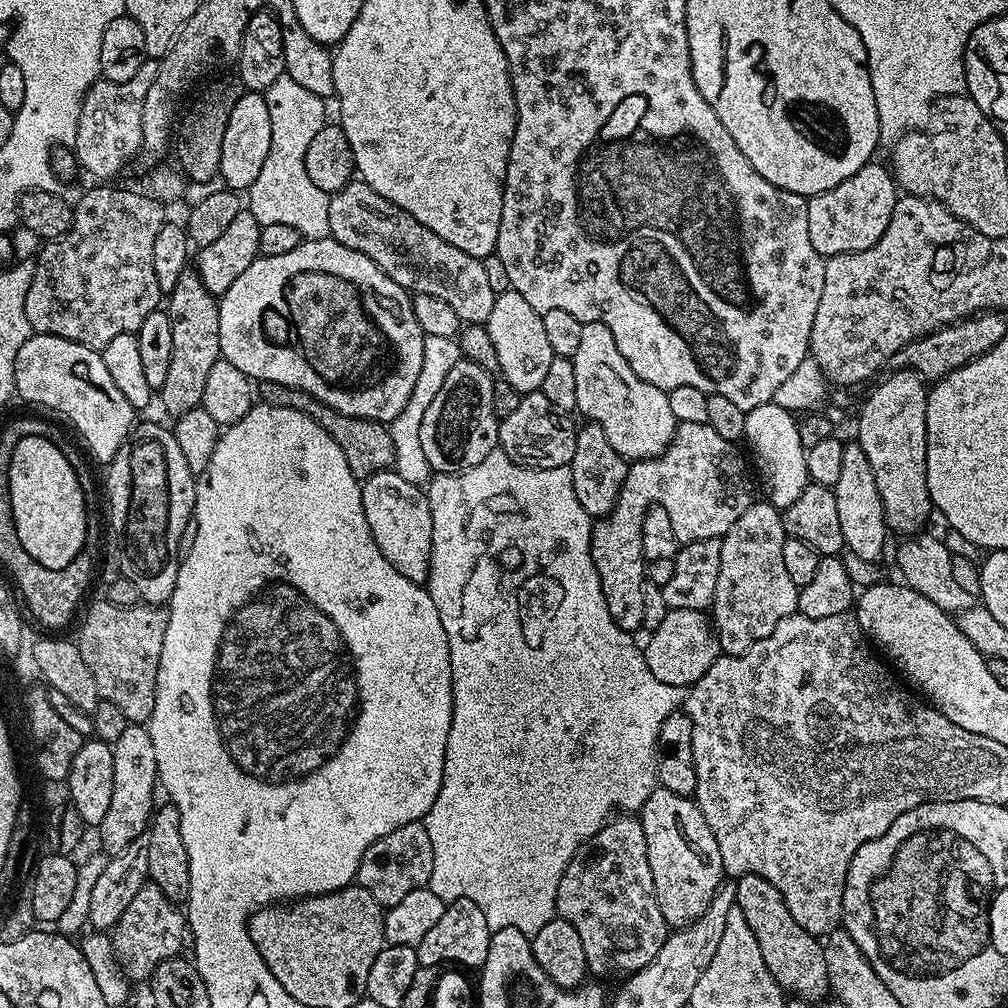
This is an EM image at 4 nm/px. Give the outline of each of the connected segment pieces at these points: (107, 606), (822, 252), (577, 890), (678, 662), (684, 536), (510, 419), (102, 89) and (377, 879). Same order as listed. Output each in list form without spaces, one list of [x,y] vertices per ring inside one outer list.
[[[107,598],[88,608],[80,624],[80,653],[94,674],[101,700],[114,702],[133,724],[147,725],[154,710],[158,682],[158,662],[162,658],[162,638],[166,638],[168,613],[163,607],[146,603],[114,606]]]
[[[869,162],[846,182],[838,182],[830,190],[807,197],[810,246],[822,257],[866,250],[882,238],[898,199],[898,185],[889,169],[877,162]]]
[[[620,814],[609,819],[602,830],[598,830],[598,834],[591,836],[577,850],[562,874],[562,882],[558,882],[556,911],[559,919],[570,922],[570,926],[578,930],[578,938],[582,938],[582,950],[586,950],[589,973],[631,974],[654,962],[658,950],[662,950],[662,946],[668,941],[670,929],[662,918],[662,910],[658,910],[654,878],[650,874],[650,862],[646,858],[646,834],[635,815]]]
[[[669,609],[666,617],[659,623],[656,629],[651,631],[650,640],[645,642],[643,654],[647,664],[651,668],[654,678],[660,682],[665,682],[670,686],[678,686],[679,688],[689,688],[706,674],[706,670],[713,665],[717,658],[722,654],[720,643],[717,640],[715,625],[711,621],[711,617],[705,611],[696,610],[674,610]]]
[[[686,422],[685,424],[677,423],[676,433],[671,442],[668,443],[668,448],[661,456],[651,456],[649,460],[638,460],[628,464],[628,473],[625,476],[624,484],[620,488],[620,493],[617,496],[617,502],[607,516],[597,519],[592,526],[592,558],[594,566],[600,575],[600,581],[604,587],[604,597],[606,598],[606,606],[610,610],[610,618],[614,618],[616,625],[623,632],[633,634],[639,633],[644,628],[644,619],[642,618],[642,590],[646,583],[646,561],[642,552],[642,522],[644,515],[652,505],[662,506],[670,519],[670,525],[674,530],[674,536],[680,544],[688,544],[691,541],[704,541],[706,538],[723,538],[730,530],[730,526],[734,526],[734,522],[738,522],[738,518],[742,518],[742,514],[746,514],[746,510],[754,503],[752,496],[752,484],[748,481],[749,465],[744,465],[744,460],[740,457],[739,447],[734,446],[733,441],[721,438],[714,431],[714,426],[709,424],[699,424],[698,422]]]
[[[538,390],[521,395],[518,402],[518,410],[514,410],[509,416],[500,421],[500,443],[498,447],[505,452],[517,464],[524,464],[527,468],[567,468],[574,457],[575,438],[577,425],[572,425],[573,417],[560,412],[554,406],[550,406],[549,400]]]
[[[149,58],[144,61],[142,70],[138,70],[138,74],[134,74],[134,78],[130,78],[130,82],[110,82],[106,79],[99,79],[92,85],[91,90],[84,94],[82,102],[82,110],[78,118],[78,134],[74,145],[74,155],[77,165],[81,169],[84,168],[92,176],[97,176],[97,181],[108,182],[111,176],[116,176],[124,168],[124,160],[128,160],[137,151],[142,148],[142,108],[146,102],[146,93],[150,90],[150,82],[154,82],[154,78],[160,69],[160,60]]]
[[[421,821],[407,823],[391,831],[367,848],[359,864],[356,882],[374,896],[381,907],[389,908],[402,902],[411,890],[427,887],[433,873],[433,846]]]

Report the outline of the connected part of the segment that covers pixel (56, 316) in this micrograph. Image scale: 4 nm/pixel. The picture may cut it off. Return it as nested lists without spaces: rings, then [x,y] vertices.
[[[96,187],[100,188],[90,189],[80,201],[75,201],[71,230],[58,240],[47,241],[39,249],[35,257],[34,282],[30,282],[30,290],[26,294],[26,318],[30,322],[33,333],[66,338],[70,342],[78,342],[87,348],[99,350],[106,346],[106,342],[118,338],[118,334],[136,333],[142,326],[142,322],[146,322],[146,318],[150,318],[150,314],[161,307],[162,293],[158,286],[158,277],[154,275],[154,241],[158,239],[158,230],[162,230],[166,216],[164,216],[165,205],[151,194],[143,196],[142,193],[131,192],[128,188]]]

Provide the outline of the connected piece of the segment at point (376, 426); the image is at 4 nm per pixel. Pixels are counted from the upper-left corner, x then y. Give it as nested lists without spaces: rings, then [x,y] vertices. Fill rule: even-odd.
[[[263,382],[259,385],[258,396],[263,403],[270,406],[286,406],[290,410],[298,410],[310,418],[314,418],[342,446],[342,454],[346,454],[346,466],[350,466],[350,474],[363,482],[369,480],[374,474],[387,472],[395,465],[396,451],[394,438],[388,424],[380,424],[377,420],[354,418],[350,414],[342,414],[333,408],[326,408],[318,398],[306,394],[297,388],[287,388],[278,382]]]

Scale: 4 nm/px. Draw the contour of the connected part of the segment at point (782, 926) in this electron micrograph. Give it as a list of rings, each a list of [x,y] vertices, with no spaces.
[[[746,874],[735,881],[736,907],[746,914],[746,923],[754,930],[758,946],[762,946],[762,958],[766,958],[766,970],[778,982],[785,993],[809,1002],[820,1000],[830,992],[826,958],[821,941],[812,936],[798,922],[794,922],[782,894],[766,878],[758,874]]]

